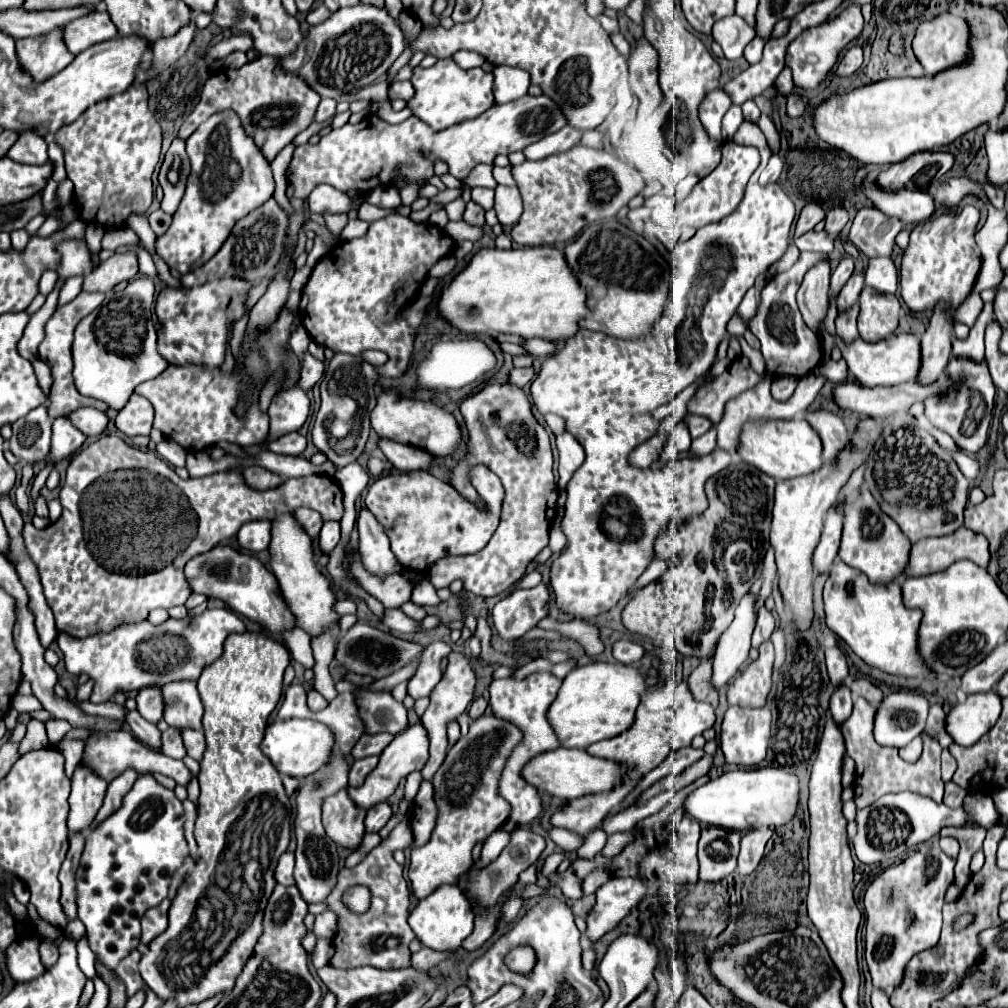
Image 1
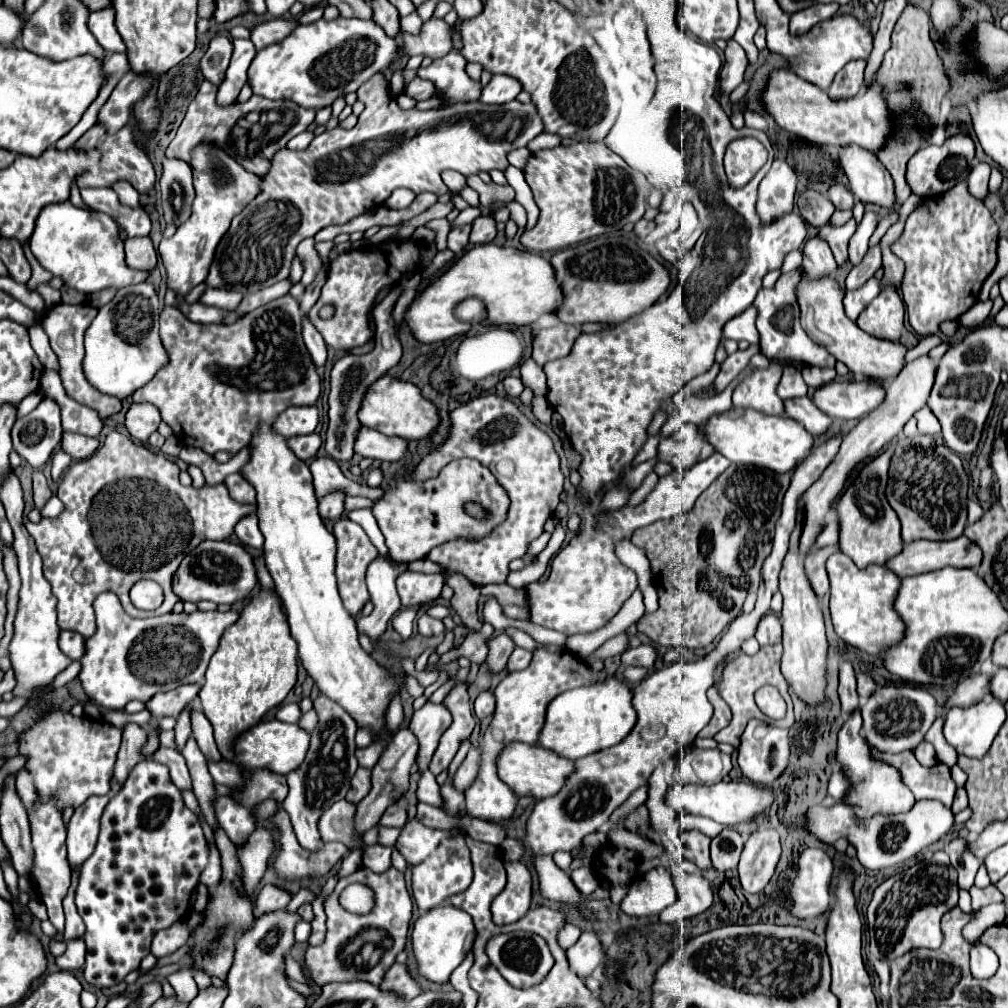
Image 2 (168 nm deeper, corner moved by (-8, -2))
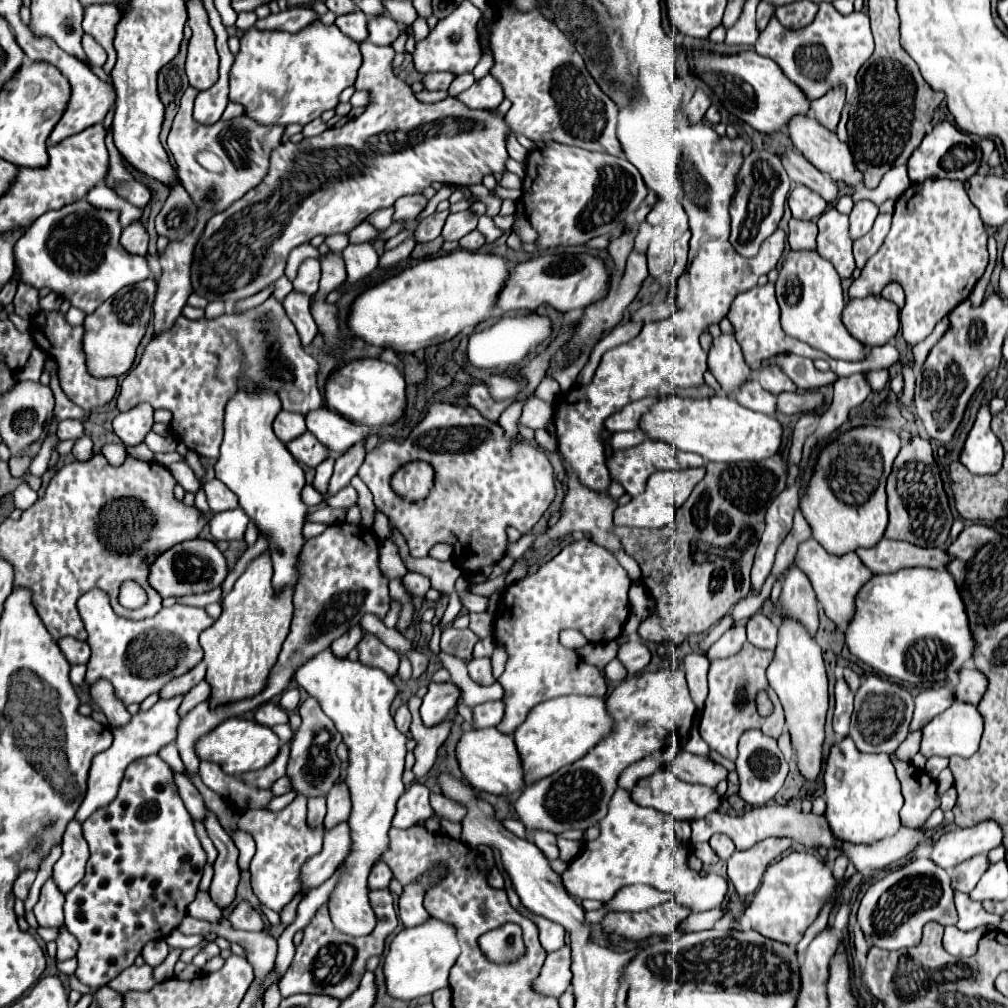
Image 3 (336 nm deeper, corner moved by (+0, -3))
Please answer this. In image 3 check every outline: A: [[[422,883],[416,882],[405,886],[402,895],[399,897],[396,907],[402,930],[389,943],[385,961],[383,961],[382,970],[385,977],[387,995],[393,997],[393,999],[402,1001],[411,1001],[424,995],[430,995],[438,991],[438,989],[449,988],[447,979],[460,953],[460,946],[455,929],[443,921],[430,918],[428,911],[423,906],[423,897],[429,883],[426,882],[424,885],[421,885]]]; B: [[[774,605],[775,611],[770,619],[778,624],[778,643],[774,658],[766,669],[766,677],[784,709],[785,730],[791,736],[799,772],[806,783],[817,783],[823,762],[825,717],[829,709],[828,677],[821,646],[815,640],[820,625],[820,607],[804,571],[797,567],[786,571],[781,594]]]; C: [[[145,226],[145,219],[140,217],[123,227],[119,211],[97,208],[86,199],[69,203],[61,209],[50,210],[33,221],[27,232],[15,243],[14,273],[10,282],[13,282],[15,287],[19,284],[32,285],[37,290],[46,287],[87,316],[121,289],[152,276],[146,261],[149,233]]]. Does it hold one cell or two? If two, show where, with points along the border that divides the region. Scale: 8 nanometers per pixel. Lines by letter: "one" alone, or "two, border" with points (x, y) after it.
A: two, border (429, 919), (420, 924), (402, 928)
B: two, border (778, 624), (784, 618), (793, 618), (814, 637)
C: two, border (124, 227), (119, 237), (119, 243), (129, 252), (145, 256)

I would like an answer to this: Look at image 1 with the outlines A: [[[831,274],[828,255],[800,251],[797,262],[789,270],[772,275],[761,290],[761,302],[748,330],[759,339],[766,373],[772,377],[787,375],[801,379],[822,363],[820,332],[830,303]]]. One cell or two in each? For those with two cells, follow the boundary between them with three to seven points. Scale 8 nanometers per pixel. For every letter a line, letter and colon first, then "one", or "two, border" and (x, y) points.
A: two, border (827, 259), (820, 258), (804, 273), (795, 295), (797, 309), (802, 320), (819, 335)

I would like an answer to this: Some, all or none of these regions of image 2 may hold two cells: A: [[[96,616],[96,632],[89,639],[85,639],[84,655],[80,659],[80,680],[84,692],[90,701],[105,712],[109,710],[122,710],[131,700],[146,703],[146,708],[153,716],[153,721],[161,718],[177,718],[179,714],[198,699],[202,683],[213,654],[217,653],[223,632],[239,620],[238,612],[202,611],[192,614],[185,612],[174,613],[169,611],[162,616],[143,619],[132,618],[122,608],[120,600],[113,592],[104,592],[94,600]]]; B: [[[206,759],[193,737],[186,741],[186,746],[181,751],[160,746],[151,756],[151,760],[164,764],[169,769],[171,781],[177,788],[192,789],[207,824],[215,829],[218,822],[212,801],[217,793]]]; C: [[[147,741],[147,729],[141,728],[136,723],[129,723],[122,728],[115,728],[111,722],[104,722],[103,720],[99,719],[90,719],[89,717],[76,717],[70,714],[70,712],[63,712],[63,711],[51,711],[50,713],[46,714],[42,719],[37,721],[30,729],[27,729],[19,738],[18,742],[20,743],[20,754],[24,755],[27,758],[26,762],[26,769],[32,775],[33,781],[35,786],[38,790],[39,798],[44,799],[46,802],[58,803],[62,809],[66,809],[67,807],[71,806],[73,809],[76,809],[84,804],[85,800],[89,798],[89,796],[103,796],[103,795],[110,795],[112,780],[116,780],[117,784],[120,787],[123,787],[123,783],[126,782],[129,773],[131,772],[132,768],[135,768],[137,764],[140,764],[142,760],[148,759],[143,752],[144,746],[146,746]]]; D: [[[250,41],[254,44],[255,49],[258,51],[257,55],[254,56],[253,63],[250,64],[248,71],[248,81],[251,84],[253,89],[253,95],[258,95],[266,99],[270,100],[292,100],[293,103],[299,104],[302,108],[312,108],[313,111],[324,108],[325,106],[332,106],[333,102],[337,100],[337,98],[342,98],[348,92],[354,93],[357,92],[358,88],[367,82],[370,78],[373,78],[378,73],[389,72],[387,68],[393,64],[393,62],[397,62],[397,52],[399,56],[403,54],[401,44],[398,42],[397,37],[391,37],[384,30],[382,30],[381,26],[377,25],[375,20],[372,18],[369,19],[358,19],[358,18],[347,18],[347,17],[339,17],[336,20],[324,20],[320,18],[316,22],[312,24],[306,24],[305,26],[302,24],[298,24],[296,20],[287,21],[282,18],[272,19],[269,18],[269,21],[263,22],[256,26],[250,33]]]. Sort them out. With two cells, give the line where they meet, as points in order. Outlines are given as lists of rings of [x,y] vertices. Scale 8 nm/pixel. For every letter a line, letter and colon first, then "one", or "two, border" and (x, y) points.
A: two, border (201, 684), (188, 683), (164, 692), (157, 692), (147, 703)
B: two, border (180, 751), (179, 753), (184, 758), (187, 766), (192, 788)
C: two, border (122, 730), (121, 743), (113, 764), (114, 778)
D: two, border (298, 25), (282, 40), (268, 44), (258, 51)

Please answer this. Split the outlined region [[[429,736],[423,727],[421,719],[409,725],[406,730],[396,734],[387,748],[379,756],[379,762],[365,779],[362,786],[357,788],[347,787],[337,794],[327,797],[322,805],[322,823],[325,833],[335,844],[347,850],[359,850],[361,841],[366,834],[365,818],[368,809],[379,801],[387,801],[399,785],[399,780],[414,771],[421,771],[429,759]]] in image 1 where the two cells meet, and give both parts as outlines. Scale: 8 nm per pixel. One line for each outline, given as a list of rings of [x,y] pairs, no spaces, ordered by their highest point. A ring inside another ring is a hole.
[[[421,719],[414,724],[409,725],[406,730],[396,734],[387,748],[379,756],[379,762],[371,773],[365,779],[362,786],[357,788],[347,787],[347,793],[351,799],[358,803],[358,806],[371,809],[379,801],[387,801],[399,785],[399,780],[405,778],[414,771],[421,771],[429,759],[429,736],[427,730],[423,727]]]
[[[346,789],[327,797],[322,805],[325,833],[335,844],[347,850],[359,850],[366,834],[365,818],[368,809],[358,806]]]

